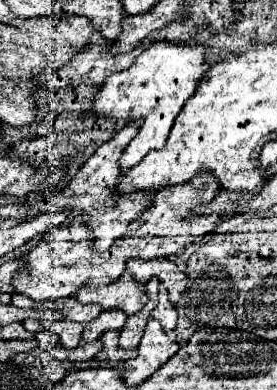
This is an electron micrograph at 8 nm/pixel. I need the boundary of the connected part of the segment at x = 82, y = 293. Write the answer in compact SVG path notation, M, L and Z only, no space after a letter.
M119 277L115 283L105 287L83 285L75 293L75 298L83 304L99 304L103 310L123 310L125 315L135 315L147 303L145 287L133 277Z

